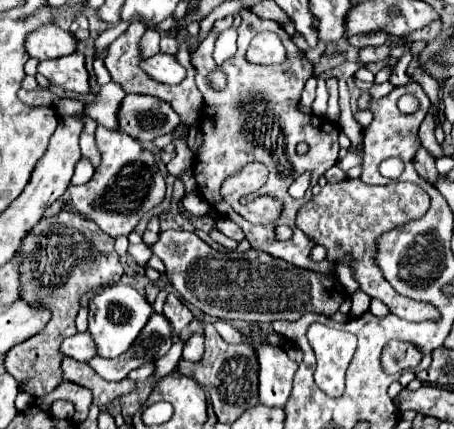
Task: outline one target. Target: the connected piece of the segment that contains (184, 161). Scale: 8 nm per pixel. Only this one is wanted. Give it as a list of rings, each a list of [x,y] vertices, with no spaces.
[[[175,142],[175,146],[177,146],[177,156],[167,164],[167,170],[173,176],[181,176],[185,170],[193,166],[193,152],[183,142]]]

